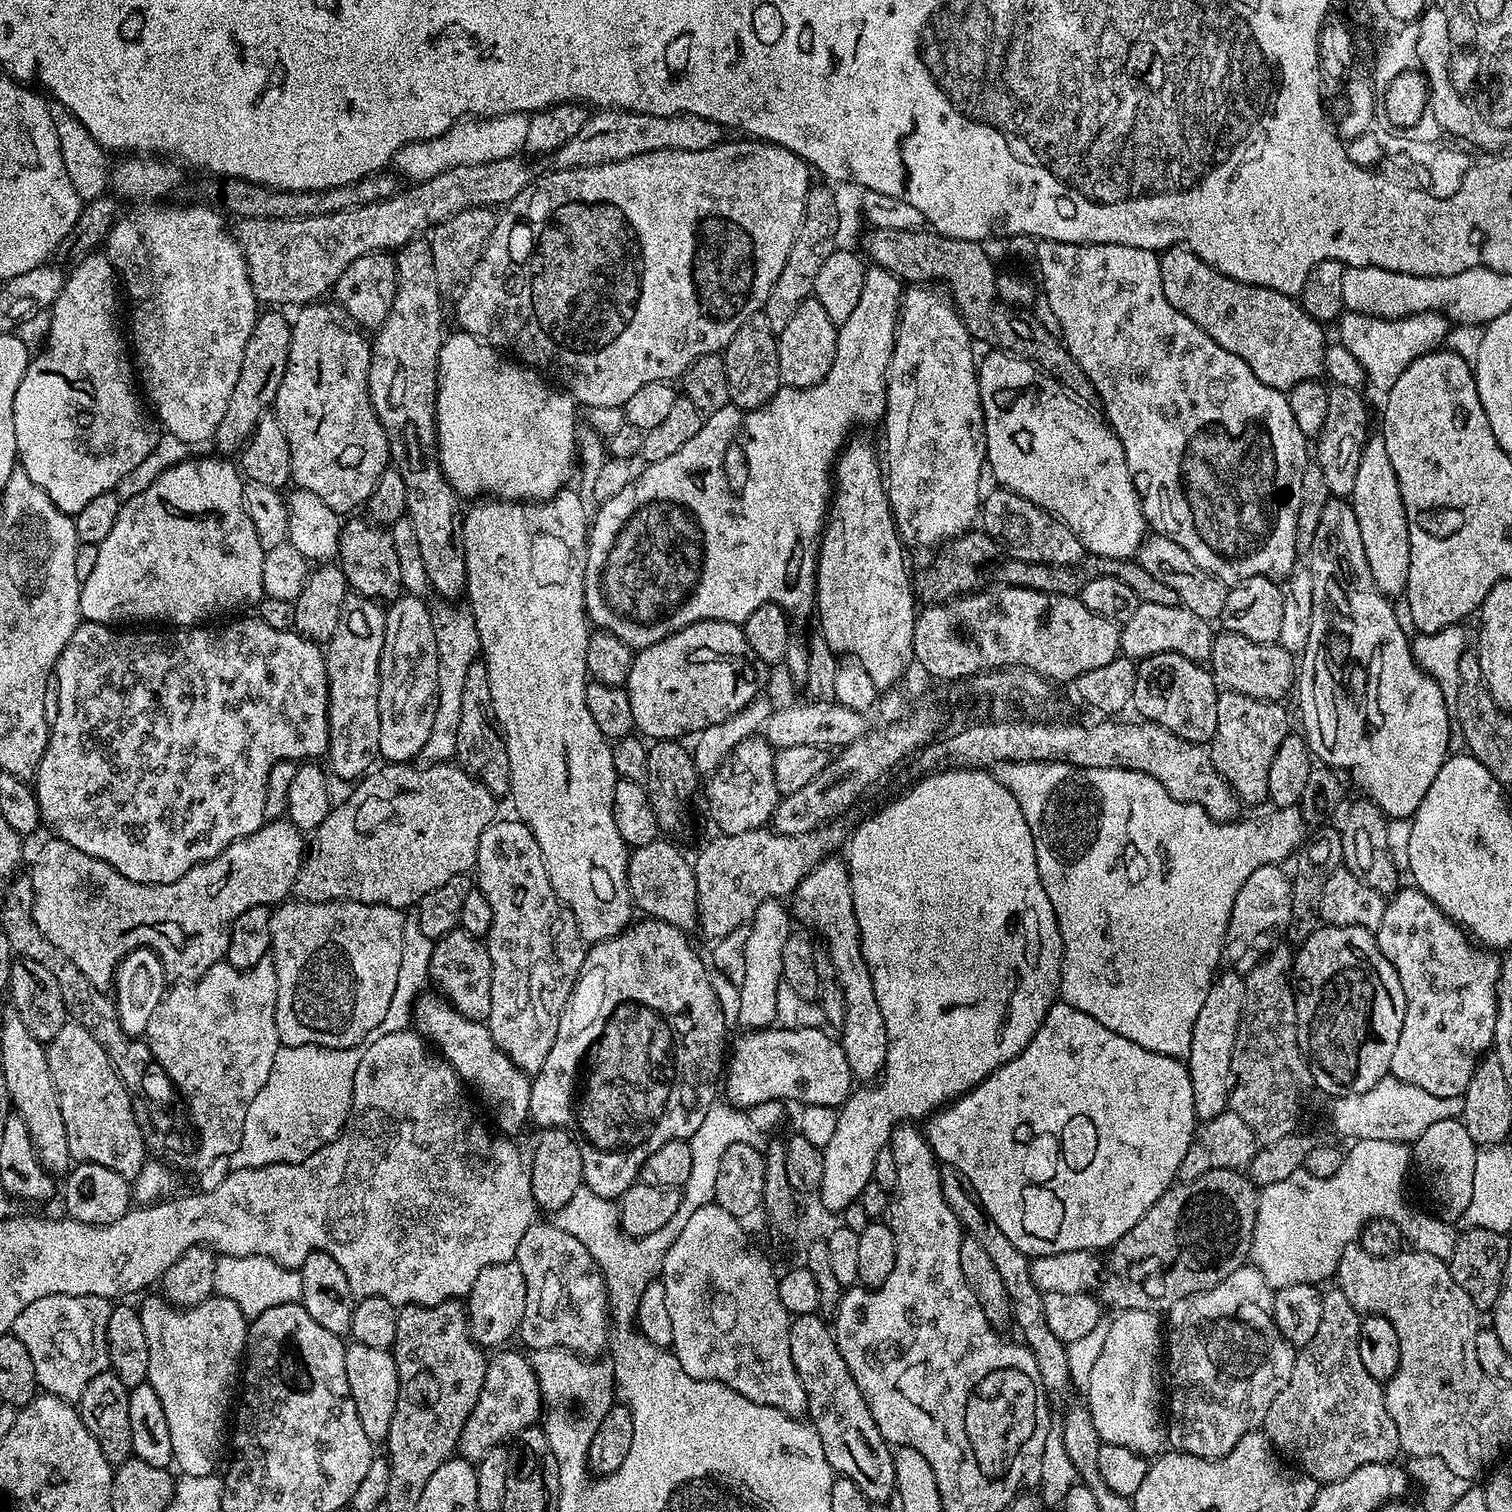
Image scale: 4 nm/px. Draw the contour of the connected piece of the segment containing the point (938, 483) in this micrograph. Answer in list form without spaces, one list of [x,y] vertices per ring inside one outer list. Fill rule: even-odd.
[[[912,286],[903,293],[902,307],[898,313],[898,323],[896,326],[896,341],[892,347],[892,357],[890,358],[890,366],[888,367],[888,397],[886,398],[886,406],[884,407],[884,418],[882,421],[882,427],[884,427],[884,452],[882,448],[882,456],[886,461],[886,487],[888,489],[888,505],[892,508],[898,525],[898,531],[905,541],[911,542],[913,540],[916,544],[933,544],[933,546],[939,545],[941,542],[947,542],[955,539],[957,536],[963,536],[965,532],[969,531],[973,527],[972,524],[977,523],[978,513],[982,508],[982,491],[980,492],[980,471],[985,471],[986,468],[986,453],[988,450],[988,443],[984,437],[984,408],[980,405],[980,378],[978,375],[978,356],[972,353],[972,347],[974,347],[974,341],[971,334],[968,332],[968,327],[964,325],[964,319],[961,318],[960,313],[956,311],[955,304],[951,303],[947,295],[942,294],[936,286]]]

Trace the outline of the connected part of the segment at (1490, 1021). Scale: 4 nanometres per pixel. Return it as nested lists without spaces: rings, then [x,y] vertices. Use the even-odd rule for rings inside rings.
[[[1404,886],[1391,893],[1384,905],[1382,926],[1374,929],[1374,935],[1382,954],[1390,966],[1394,966],[1406,994],[1406,1014],[1402,1034],[1398,1034],[1398,1047],[1394,1050],[1391,1075],[1442,1098],[1463,1097],[1478,1057],[1493,1047],[1496,1038],[1496,987],[1500,981],[1501,957],[1474,942],[1456,921],[1415,886]]]

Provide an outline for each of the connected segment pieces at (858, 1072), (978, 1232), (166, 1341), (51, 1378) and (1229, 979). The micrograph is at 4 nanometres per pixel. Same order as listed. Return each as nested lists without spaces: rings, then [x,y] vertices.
[[[827,858],[821,861],[802,878],[791,897],[790,908],[795,919],[797,916],[800,920],[812,920],[811,927],[817,933],[820,931],[824,935],[825,942],[828,943],[828,952],[832,955],[829,956],[830,963],[838,966],[838,974],[842,978],[842,990],[846,990],[846,1018],[839,1029],[838,1042],[844,1048],[845,1061],[850,1062],[853,1077],[860,1082],[872,1082],[884,1071],[888,1049],[886,1022],[882,1022],[882,1009],[878,1007],[874,982],[870,978],[870,970],[862,954],[848,866],[843,859],[836,859]]]
[[[945,1164],[940,1169],[940,1181],[946,1202],[960,1220],[961,1229],[966,1230],[967,1235],[973,1236],[978,1242],[982,1242],[986,1254],[994,1258],[994,1267],[998,1269],[998,1275],[1002,1277],[1002,1283],[1006,1286],[1006,1294],[1010,1298],[1012,1324],[1020,1327],[1020,1332],[1024,1335],[1021,1336],[1023,1343],[1032,1349],[1045,1389],[1069,1387],[1068,1363],[1066,1362],[1068,1349],[1058,1338],[1054,1338],[1050,1325],[1046,1323],[1044,1293],[1032,1281],[1029,1257],[1020,1252],[1018,1246],[1014,1246],[1014,1242],[1010,1242],[1010,1238],[1006,1238],[1006,1234],[1002,1234],[1002,1230],[998,1230],[998,1226],[988,1219],[987,1212],[980,1205],[976,1193],[972,1191],[970,1178],[966,1178],[964,1172],[959,1172],[954,1166]]]
[[[215,1294],[203,1300],[198,1306],[193,1308],[178,1308],[168,1303],[163,1295],[143,1297],[144,1305],[139,1305],[138,1311],[140,1321],[142,1322],[142,1330],[146,1330],[146,1346],[150,1346],[150,1370],[148,1371],[147,1384],[154,1390],[154,1394],[158,1394],[158,1399],[162,1401],[162,1410],[166,1410],[166,1423],[170,1426],[170,1446],[174,1446],[174,1454],[172,1459],[175,1467],[186,1476],[211,1476],[217,1471],[216,1463],[220,1460],[220,1451],[224,1448],[224,1435],[230,1432],[230,1413],[234,1408],[234,1401],[238,1396],[238,1381],[242,1376],[242,1361],[246,1356],[246,1345],[248,1342],[248,1325],[249,1317],[242,1314],[242,1310],[238,1310],[238,1306],[234,1306],[234,1302],[230,1302],[224,1296]]]
[[[54,1294],[30,1302],[14,1322],[11,1335],[26,1346],[34,1362],[36,1383],[47,1395],[78,1402],[90,1378],[109,1371],[106,1326],[113,1305],[101,1296]]]
[[[1224,970],[1213,979],[1210,994],[1202,1002],[1202,1010],[1194,1021],[1194,1038],[1190,1038],[1190,1050],[1186,1067],[1190,1074],[1190,1086],[1194,1090],[1194,1110],[1197,1121],[1218,1118],[1229,1111],[1228,1093],[1232,1090],[1232,1055],[1234,1038],[1238,1034],[1238,1022],[1242,1002],[1246,998],[1245,977],[1241,973]]]

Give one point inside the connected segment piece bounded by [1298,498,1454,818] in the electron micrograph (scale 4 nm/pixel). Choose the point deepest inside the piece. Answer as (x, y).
(1367, 706)

